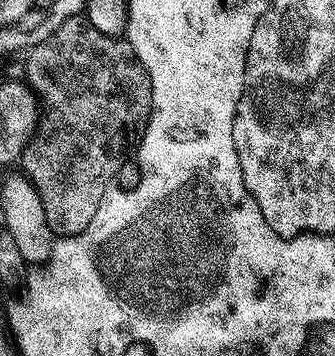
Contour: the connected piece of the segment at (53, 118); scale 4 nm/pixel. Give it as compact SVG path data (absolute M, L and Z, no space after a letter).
M73 16L63 22L55 34L28 49L23 59L23 80L33 90L39 115L37 128L21 151L19 168L25 179L35 186L43 202L43 214L47 214L47 226L51 226L54 237L74 236L91 226L91 218L95 218L95 210L110 191L113 175L120 170L121 159L129 143L131 148L145 127L149 75L137 61L135 50L128 40L95 30L95 26L81 16Z

